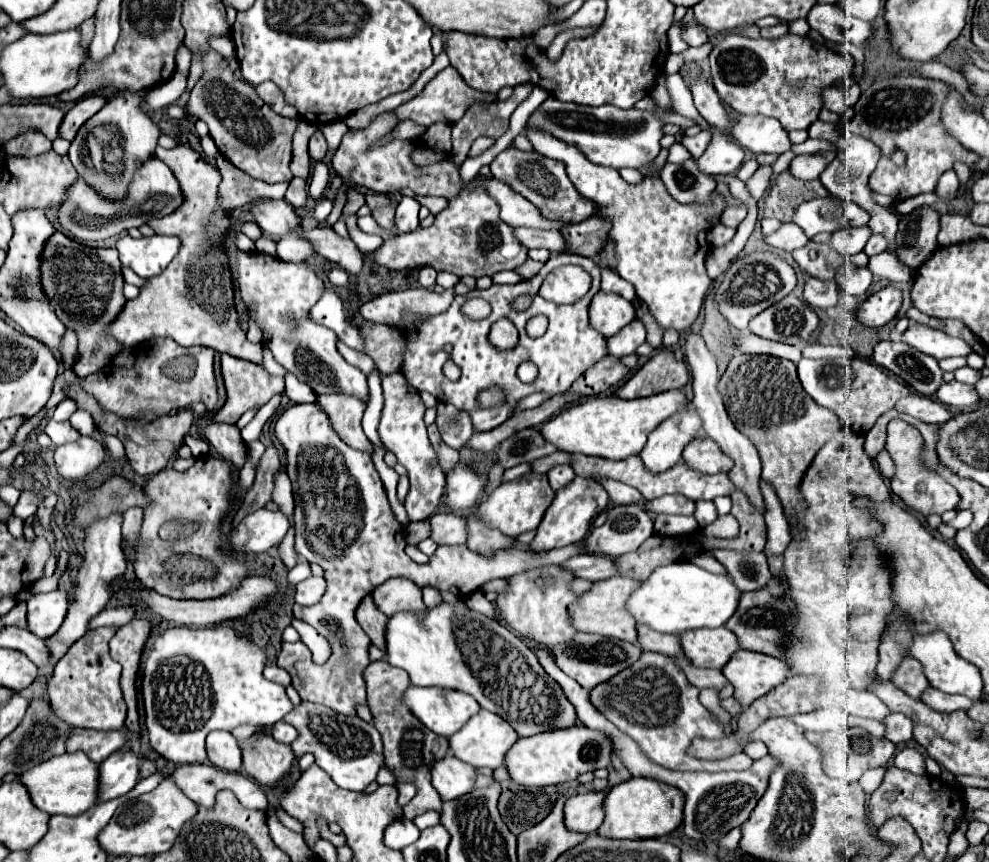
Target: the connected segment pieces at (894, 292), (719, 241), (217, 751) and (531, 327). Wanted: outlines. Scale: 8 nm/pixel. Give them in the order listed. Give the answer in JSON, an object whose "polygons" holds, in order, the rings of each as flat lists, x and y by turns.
{"polygons":[[[885,287,869,295,855,309,855,319,863,327,883,327,897,315,899,307,901,307,901,291,895,287]],[[715,225,711,231,709,231,709,243,713,245,713,247,721,247,721,245,725,245,725,243,729,243,731,239,733,239,733,235,735,235,735,229,731,229,731,227,725,227,725,225]],[[213,731,205,741,207,759,223,771,241,771,241,749,231,733]],[[538,315,527,322,526,331,530,337,536,338,546,332,547,326,548,319,544,315]]]}

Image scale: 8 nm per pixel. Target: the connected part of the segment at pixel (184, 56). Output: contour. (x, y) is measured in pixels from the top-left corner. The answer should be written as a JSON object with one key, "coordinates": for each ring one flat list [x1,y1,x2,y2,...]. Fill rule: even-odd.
{"coordinates":[[181,43,181,49,177,49,177,69,187,73,191,65,191,51,185,47,185,43]]}

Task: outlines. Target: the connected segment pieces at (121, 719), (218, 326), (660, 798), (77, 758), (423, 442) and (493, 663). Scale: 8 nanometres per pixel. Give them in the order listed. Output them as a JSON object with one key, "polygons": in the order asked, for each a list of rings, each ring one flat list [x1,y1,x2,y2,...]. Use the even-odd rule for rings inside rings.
{"polygons":[[[99,627,87,631,55,665,47,697,57,717,63,717,63,721,71,727,87,727,97,731,113,731,125,727,127,707,119,687,121,665,109,655,109,639,115,635,115,631,117,627]],[[179,145,175,149,157,147,155,155,169,165,177,177,181,193,185,193,185,201,175,213,153,219,151,227,157,235,177,235,177,239,181,239,181,247,173,261,159,275,151,277,145,287,141,287,139,297,127,301,119,317,111,323,109,333,115,335,115,339,125,347,133,347,155,337,173,337,183,347,205,345,219,353,261,363,261,345,247,339,235,309,233,279,225,253,225,239,231,227,231,209,219,209,219,169,207,163,203,155,195,153,189,145]],[[629,779,605,795,605,819,597,835,607,839,657,839,683,823,683,793,653,779]],[[65,753,27,769,19,779,29,789,33,805,49,815,81,815,97,803,99,769,85,753]],[[401,373,381,375,381,387,383,387,383,397,385,397,385,407,383,407,381,425,379,425,379,437,383,445,389,451,393,451,399,463,409,471,411,487,405,499,409,521,423,521,437,511,441,497,443,497,443,489,445,489,445,475,439,467,437,453,433,451,427,439,427,429,423,423,425,405,421,401,419,391,409,387,407,379]],[[441,603,439,607,427,609,427,613,397,613,387,623,387,661,395,667,401,667,409,673,411,685,417,687,443,687,463,691,477,699,477,703,509,721,519,737,531,737,541,731,549,729,567,729,577,723,577,711,573,703,565,697,559,689,557,681,553,681,541,663,537,661,535,653,519,639,513,631,503,627,497,621,487,619,481,613,475,613,463,605,449,605]]]}

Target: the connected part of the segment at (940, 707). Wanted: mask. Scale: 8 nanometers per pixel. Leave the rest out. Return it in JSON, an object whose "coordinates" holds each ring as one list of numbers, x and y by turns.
{"coordinates":[[929,687,921,695,921,701,925,705,929,705,931,709,935,709,935,711,957,711,957,709,969,709,969,705,971,705,969,697,941,693,939,689,933,689,933,687]]}

